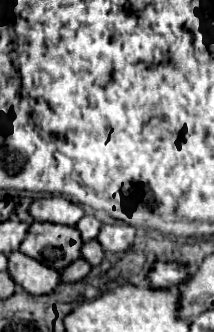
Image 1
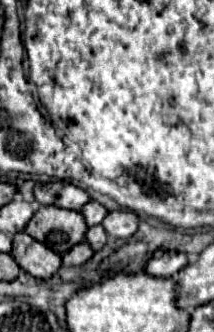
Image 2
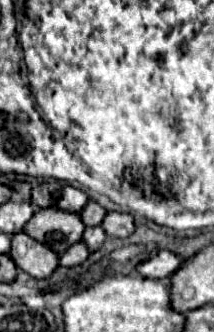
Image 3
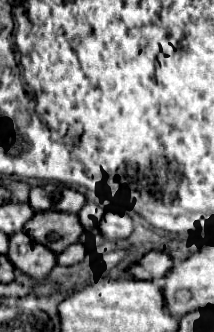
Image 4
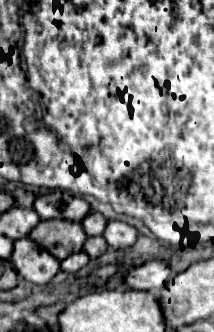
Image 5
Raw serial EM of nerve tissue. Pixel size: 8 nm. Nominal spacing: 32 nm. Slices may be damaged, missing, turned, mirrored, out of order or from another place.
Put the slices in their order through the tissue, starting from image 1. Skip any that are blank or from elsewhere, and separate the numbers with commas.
1, 2, 3, 4, 5

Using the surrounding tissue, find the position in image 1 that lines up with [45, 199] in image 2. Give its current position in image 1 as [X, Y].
[38, 216]

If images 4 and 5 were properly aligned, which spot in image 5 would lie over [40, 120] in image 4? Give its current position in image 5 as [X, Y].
[48, 127]

